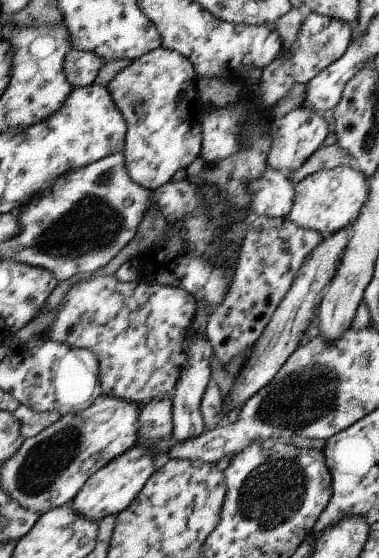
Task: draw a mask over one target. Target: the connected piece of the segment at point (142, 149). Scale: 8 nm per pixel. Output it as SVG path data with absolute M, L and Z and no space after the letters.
M158 47L126 65L118 65L115 77L105 84L127 122L126 158L131 178L155 191L166 185L180 168L202 156L201 100L191 60L179 52Z

